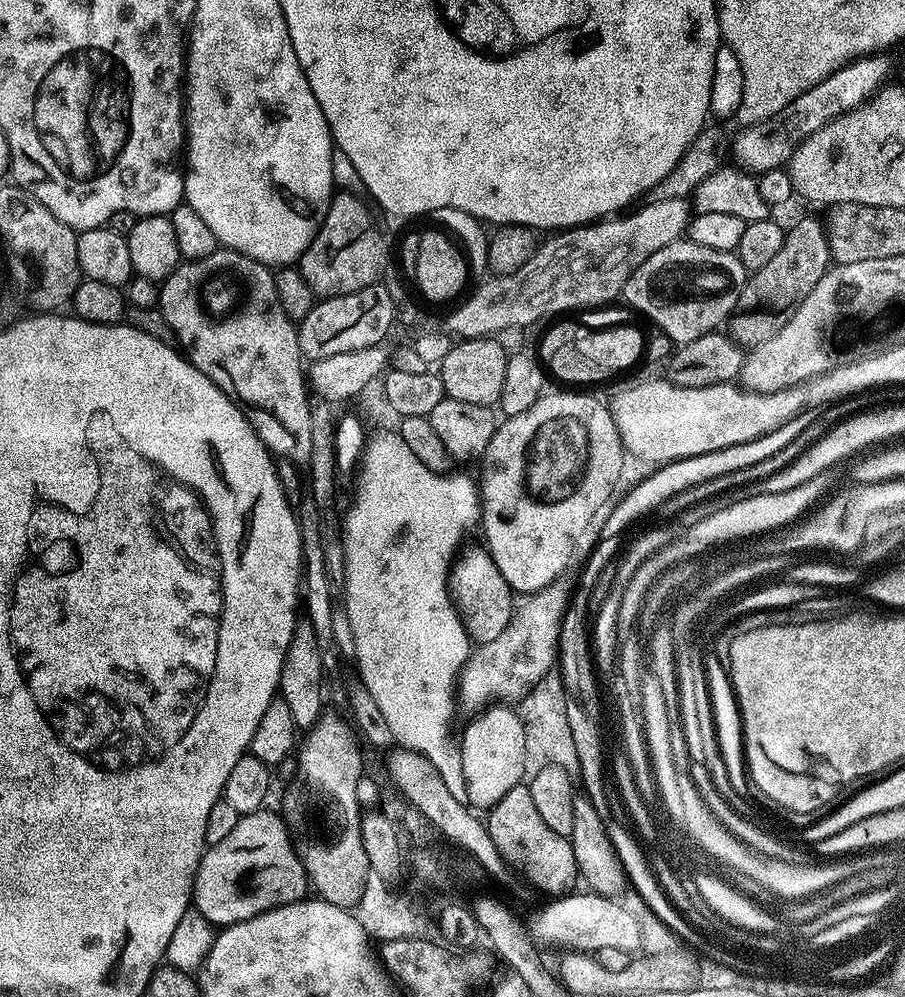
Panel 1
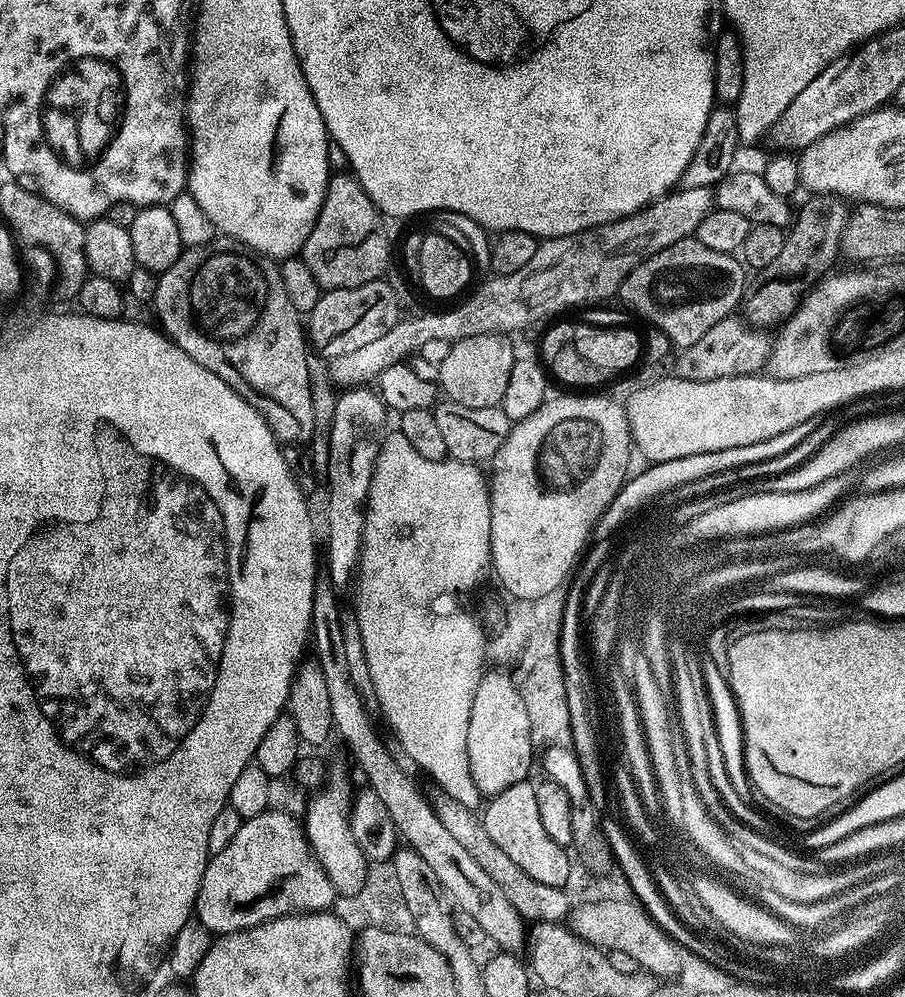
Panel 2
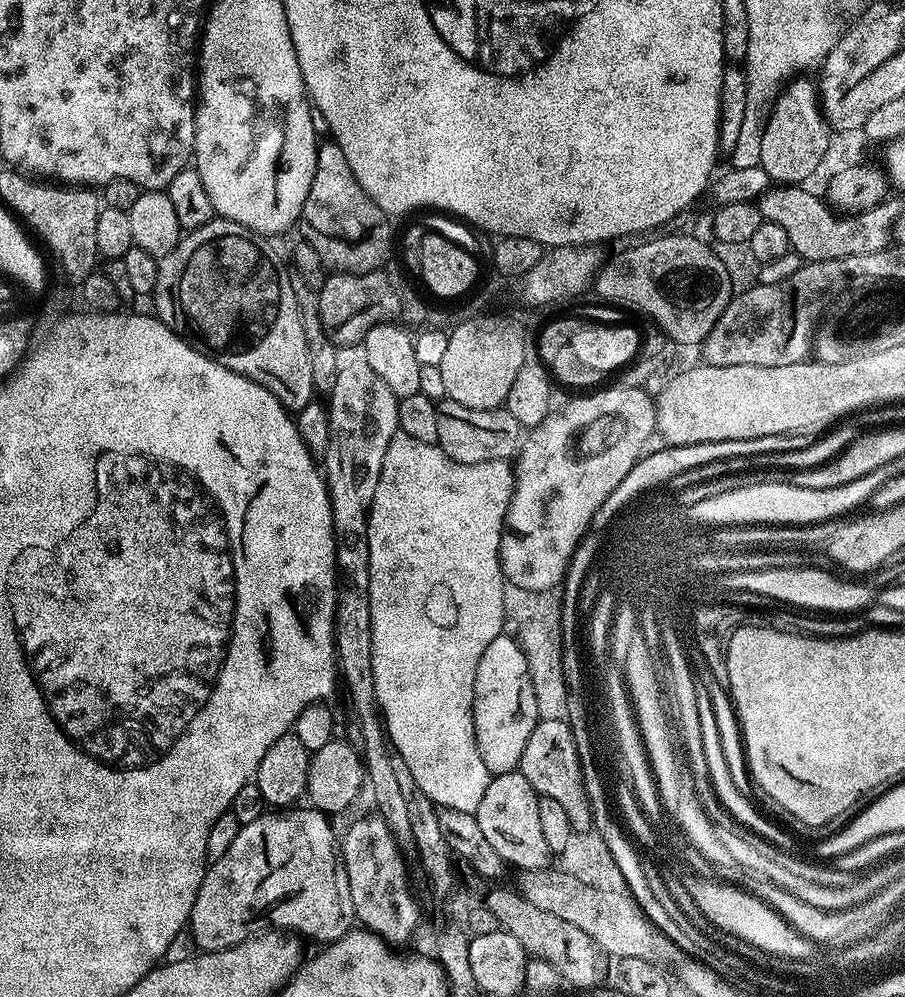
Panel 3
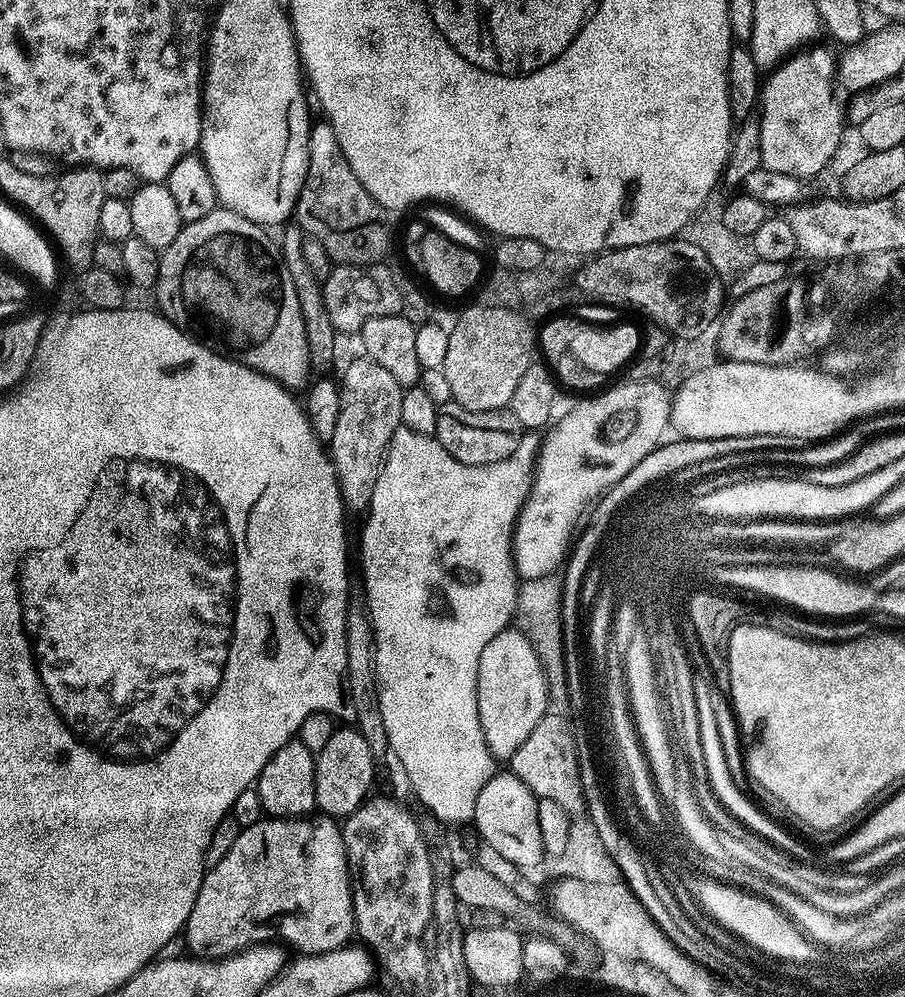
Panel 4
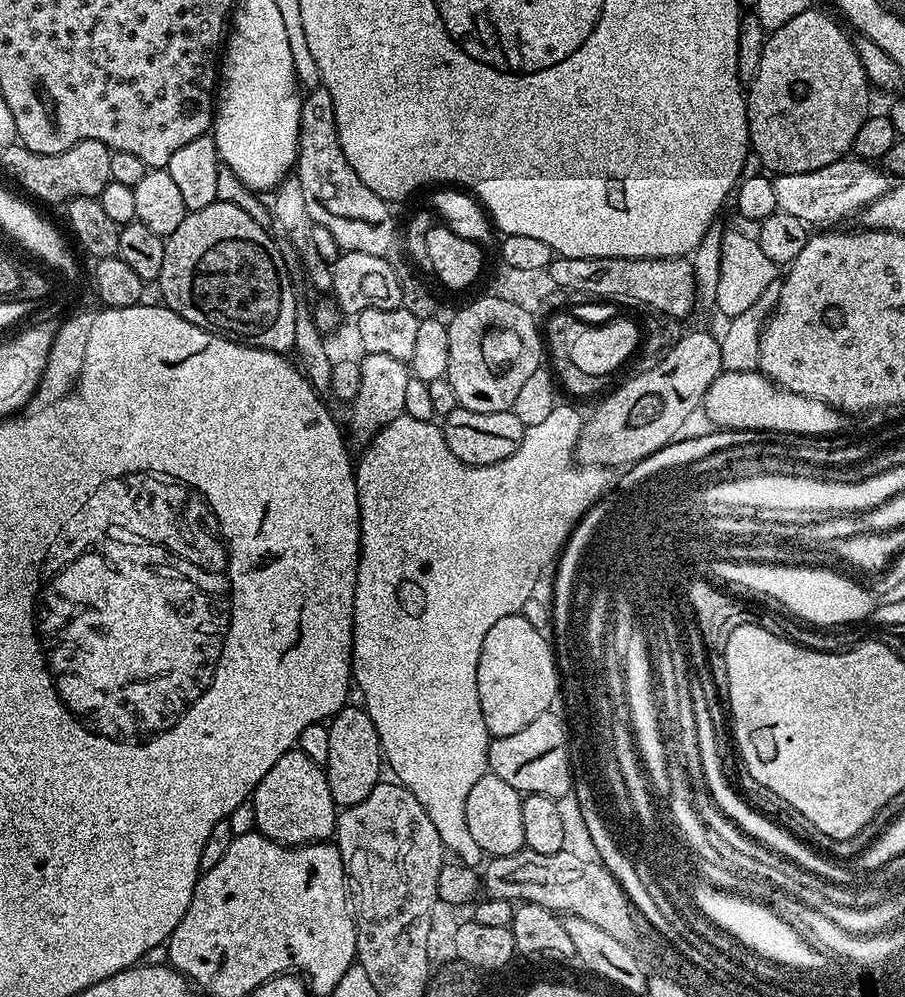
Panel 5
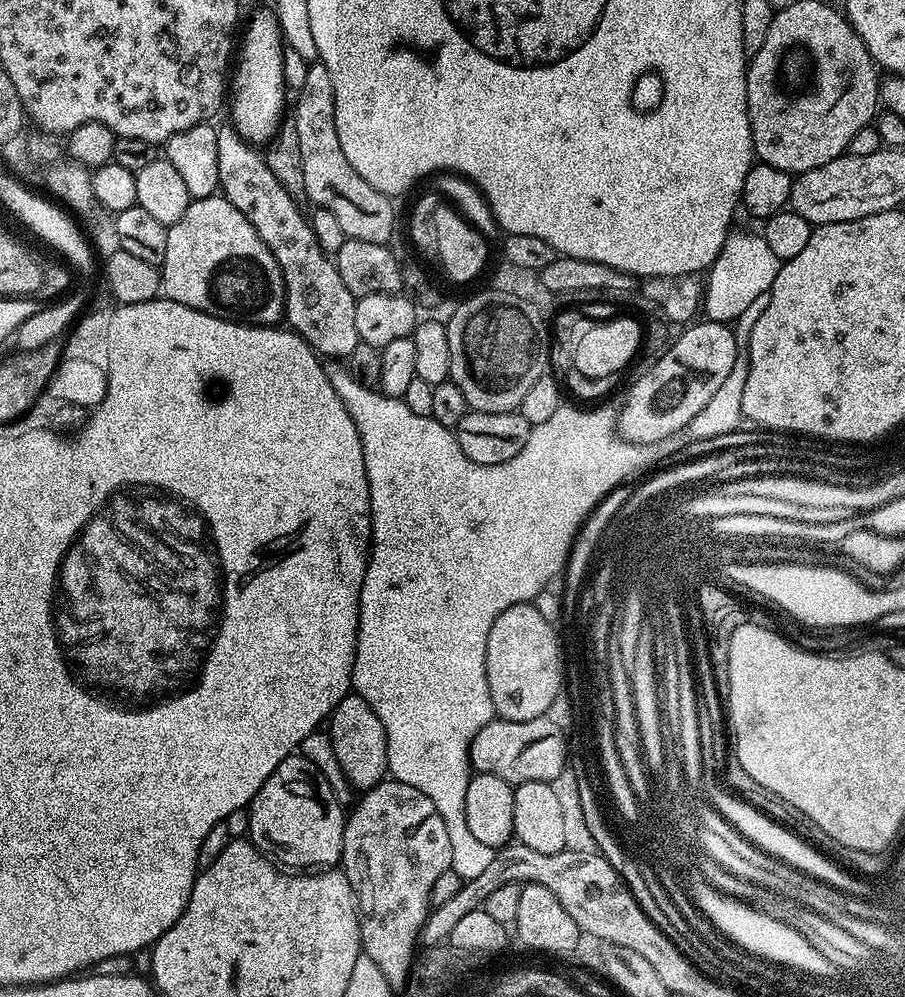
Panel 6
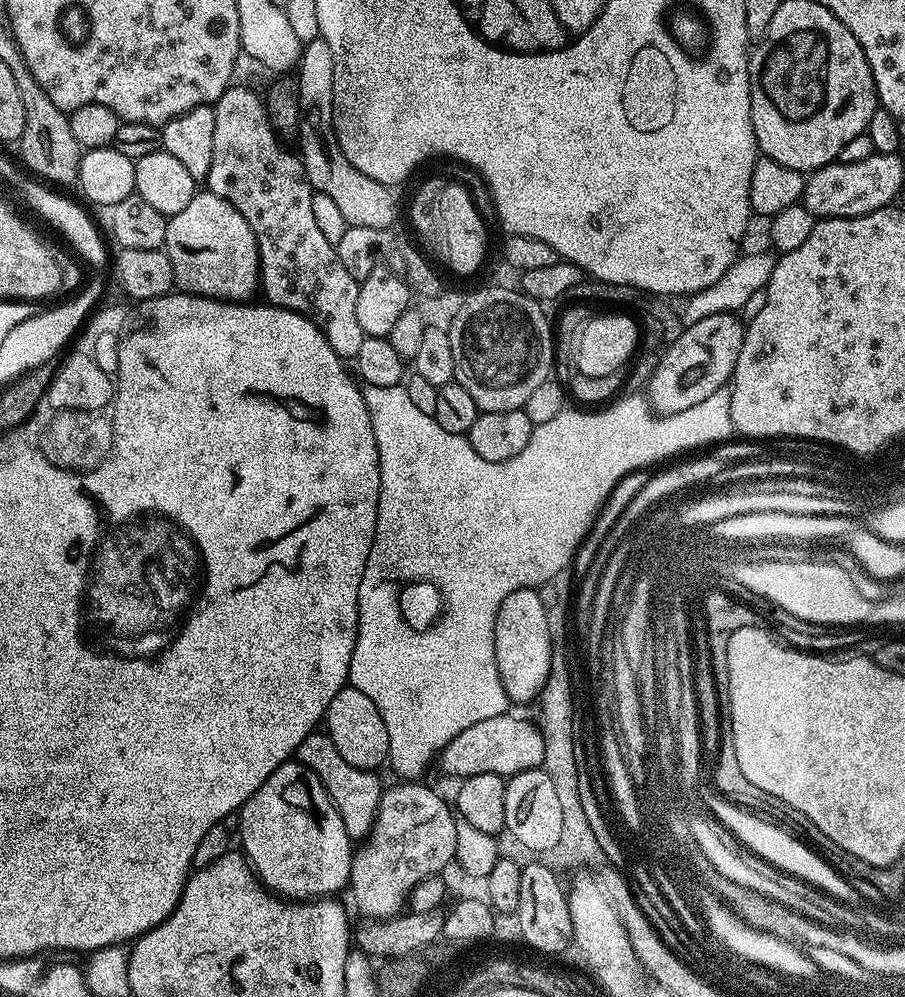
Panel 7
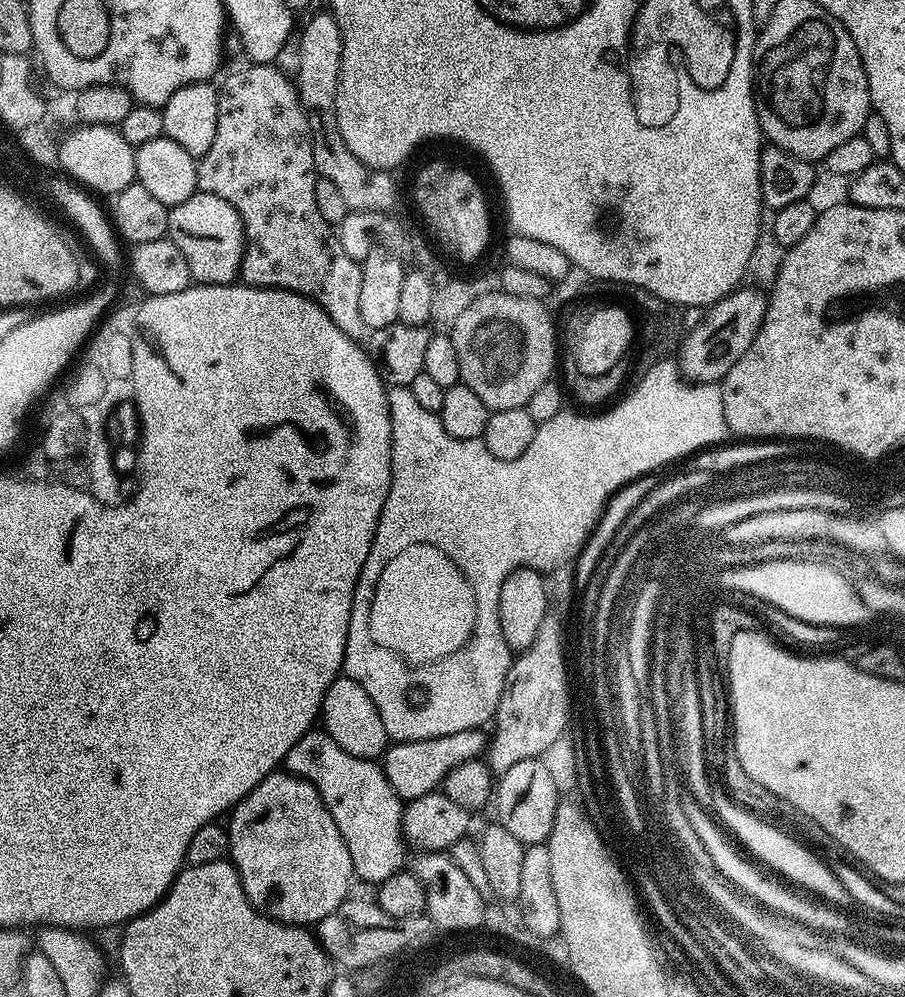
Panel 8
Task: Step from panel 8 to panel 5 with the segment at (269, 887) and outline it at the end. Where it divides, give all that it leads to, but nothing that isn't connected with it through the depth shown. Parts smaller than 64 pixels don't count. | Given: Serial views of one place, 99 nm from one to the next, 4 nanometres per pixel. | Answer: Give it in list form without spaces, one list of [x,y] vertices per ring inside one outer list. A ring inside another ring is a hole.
[[[299,750],[282,754],[270,774],[258,782],[250,801],[256,815],[256,828],[280,844],[299,846],[313,842],[324,842],[336,831],[338,806],[332,800],[327,771]]]

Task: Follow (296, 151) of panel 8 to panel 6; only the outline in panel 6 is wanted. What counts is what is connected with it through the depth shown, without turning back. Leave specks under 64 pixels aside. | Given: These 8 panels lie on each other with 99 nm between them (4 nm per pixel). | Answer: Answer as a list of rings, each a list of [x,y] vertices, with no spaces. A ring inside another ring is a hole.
[[[221,127],[218,131],[218,178],[219,191],[258,230],[258,238],[270,246],[270,254],[274,254],[274,262],[278,262],[278,270],[282,270],[284,279],[284,315],[287,327],[297,332],[302,339],[316,351],[317,356],[328,360],[343,361],[352,355],[353,350],[362,343],[358,334],[358,326],[354,323],[354,310],[357,296],[346,290],[346,282],[342,282],[342,274],[338,274],[336,261],[325,254],[318,246],[318,238],[314,238],[311,219],[299,208],[298,200],[291,196],[278,178],[274,176],[265,160],[265,153],[258,150],[240,135],[235,127]]]

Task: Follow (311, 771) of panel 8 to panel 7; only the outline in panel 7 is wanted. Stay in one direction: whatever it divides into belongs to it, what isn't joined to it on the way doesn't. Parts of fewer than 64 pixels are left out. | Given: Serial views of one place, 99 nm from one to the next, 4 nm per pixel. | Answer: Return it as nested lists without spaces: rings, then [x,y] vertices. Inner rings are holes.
[[[320,730],[302,738],[295,759],[299,763],[305,764],[310,770],[314,770],[314,774],[318,774],[318,778],[322,782],[322,786],[326,786],[338,814],[342,814],[342,822],[346,826],[346,834],[350,839],[354,842],[363,841],[372,831],[372,823],[380,801],[382,783],[380,784],[379,778],[376,777],[377,773],[375,771],[367,772],[358,766],[350,766],[350,762],[346,762],[346,758],[342,758],[342,754],[338,754],[332,739]]]

